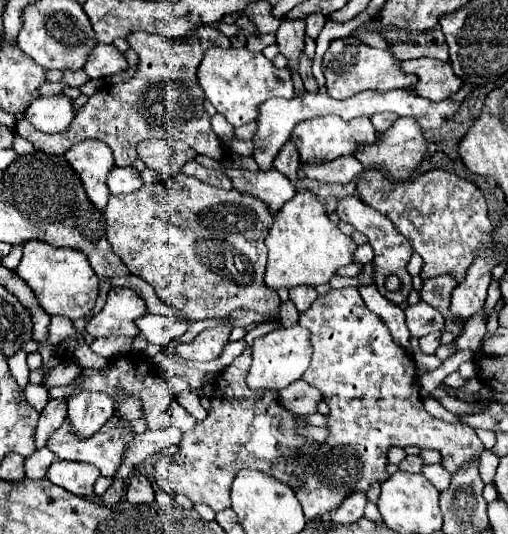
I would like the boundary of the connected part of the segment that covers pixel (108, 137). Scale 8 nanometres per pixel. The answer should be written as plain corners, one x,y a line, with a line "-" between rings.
200,26
190,38
170,40
148,32
136,32
130,34
128,42
140,56
138,70
130,80
110,84
106,90
92,94
88,102
78,110
68,130
60,134
44,134
36,130
26,116
18,118
16,122
18,134
28,138
36,150
42,150
46,154
64,154
78,140
96,138
112,148
116,166
132,166
138,158
138,142
148,138
182,140
198,154
222,158
224,150
220,146
220,138
214,134
210,116
204,110
204,92
194,78
202,54
210,46
230,46
230,38
224,36
216,26

